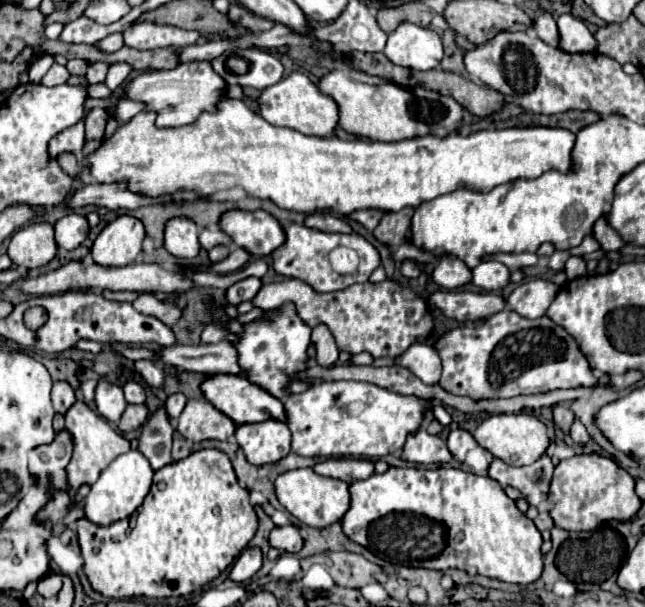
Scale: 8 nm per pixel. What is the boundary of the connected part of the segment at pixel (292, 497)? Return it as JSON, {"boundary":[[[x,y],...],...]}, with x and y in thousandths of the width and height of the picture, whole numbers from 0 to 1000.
{"boundary":[[[456,773],[443,776],[428,789],[428,819],[440,832],[443,842],[450,842],[459,855],[481,868],[509,868],[533,852],[533,845],[543,839],[543,809],[540,796],[515,786],[499,786],[487,779],[484,773]]]}

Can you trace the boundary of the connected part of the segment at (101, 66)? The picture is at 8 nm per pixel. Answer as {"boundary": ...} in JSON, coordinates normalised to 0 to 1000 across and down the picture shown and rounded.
{"boundary":[[[143,104],[143,107],[136,107],[136,117],[133,117],[136,137],[158,137],[164,130],[164,117],[167,117],[164,104]]]}

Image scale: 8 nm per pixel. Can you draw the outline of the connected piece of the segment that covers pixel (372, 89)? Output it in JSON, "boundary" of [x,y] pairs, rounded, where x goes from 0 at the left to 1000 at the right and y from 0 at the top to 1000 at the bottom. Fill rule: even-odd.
{"boundary":[[[524,110],[496,130],[496,150],[524,170],[527,213],[577,232],[626,232],[651,222],[691,226],[713,209],[716,173],[698,160],[657,143],[629,147],[555,114]]]}

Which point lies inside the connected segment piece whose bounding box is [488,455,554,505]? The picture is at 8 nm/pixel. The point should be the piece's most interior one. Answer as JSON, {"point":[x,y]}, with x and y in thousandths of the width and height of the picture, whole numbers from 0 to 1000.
{"point":[828,792]}

